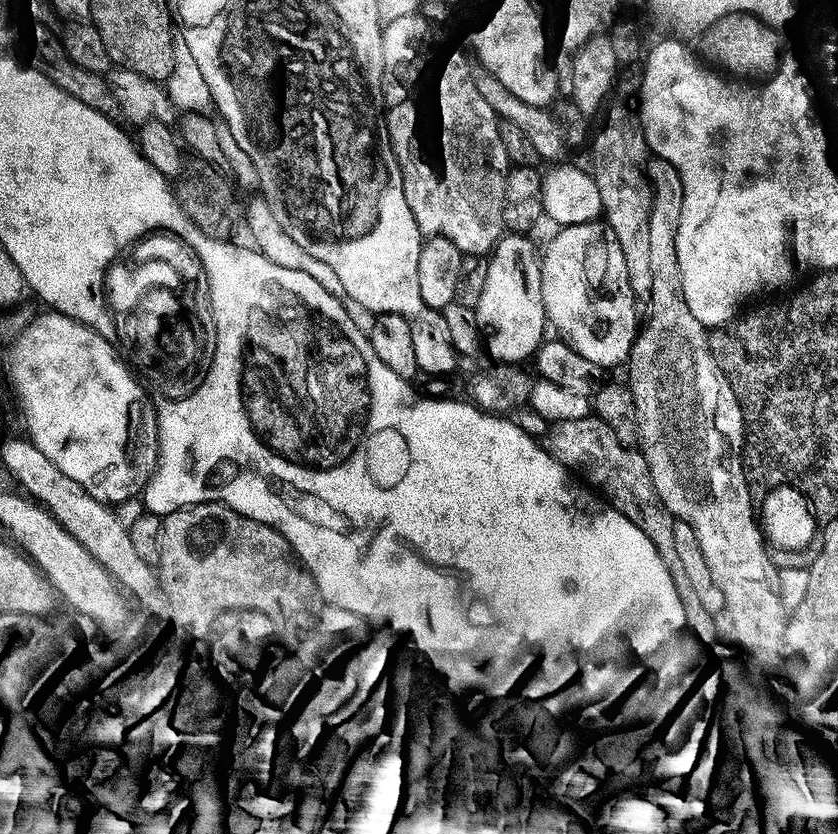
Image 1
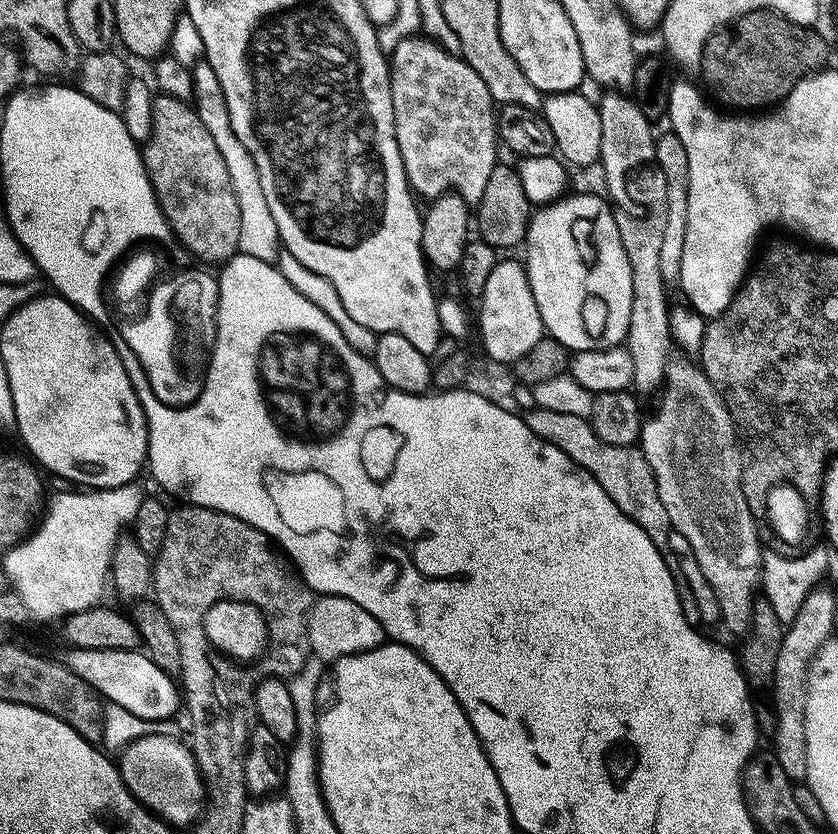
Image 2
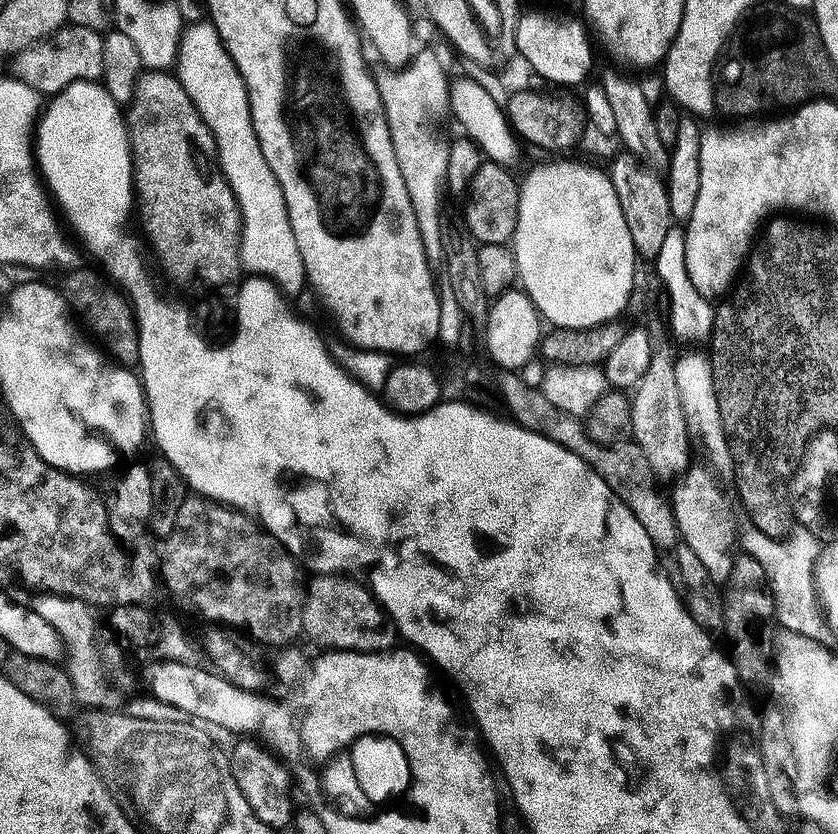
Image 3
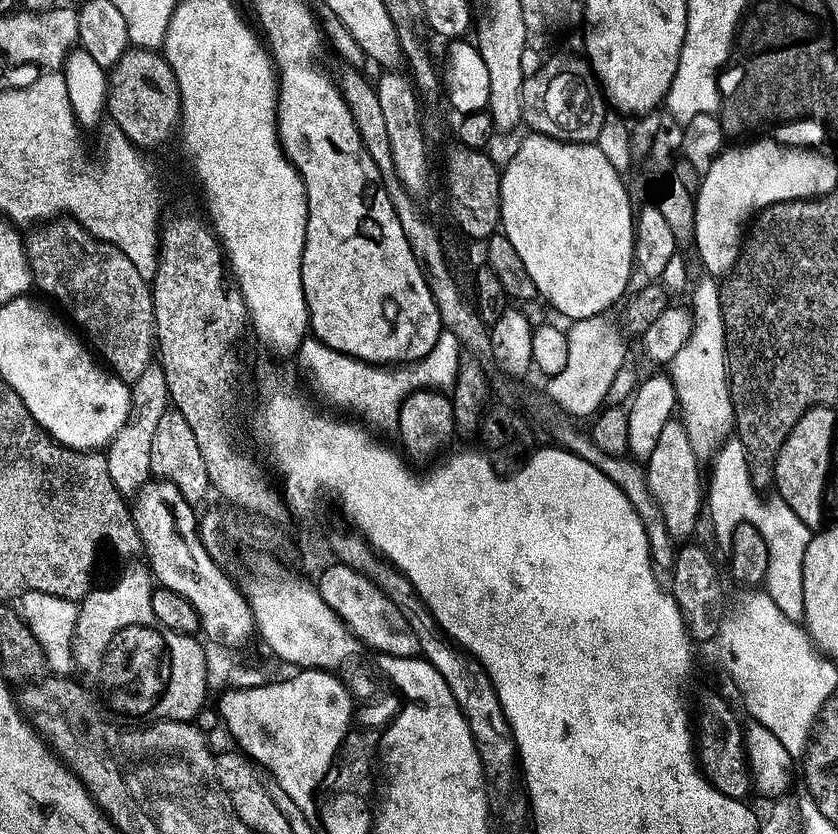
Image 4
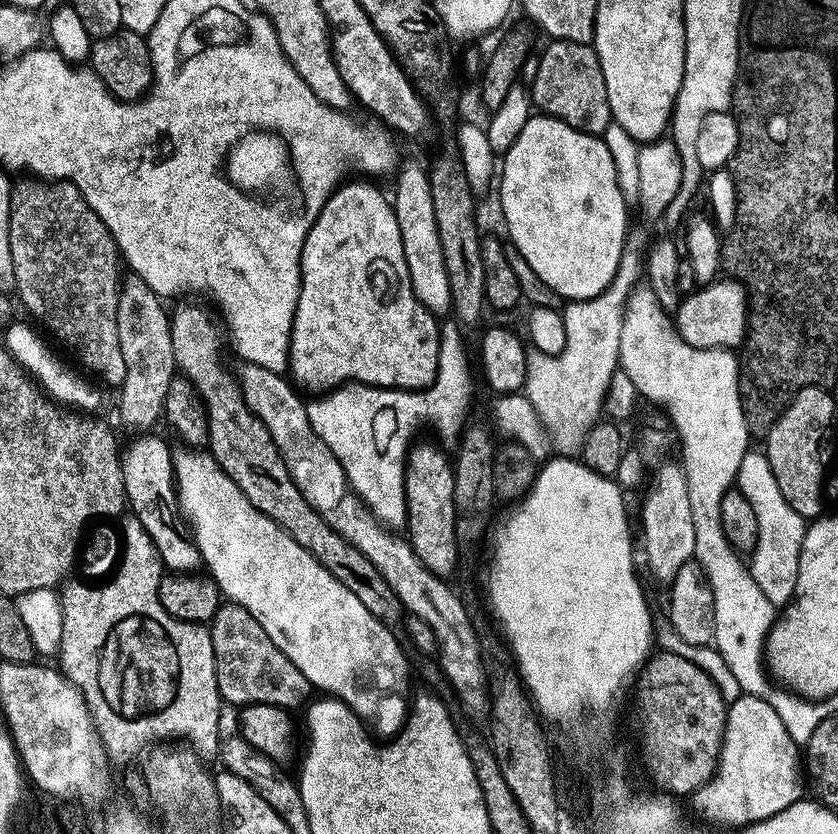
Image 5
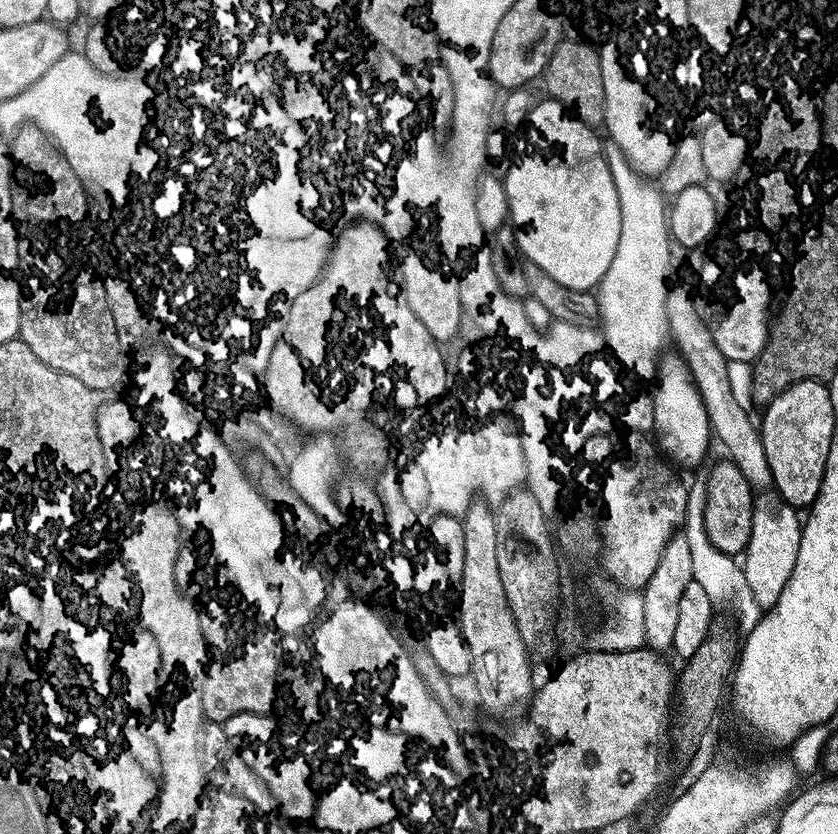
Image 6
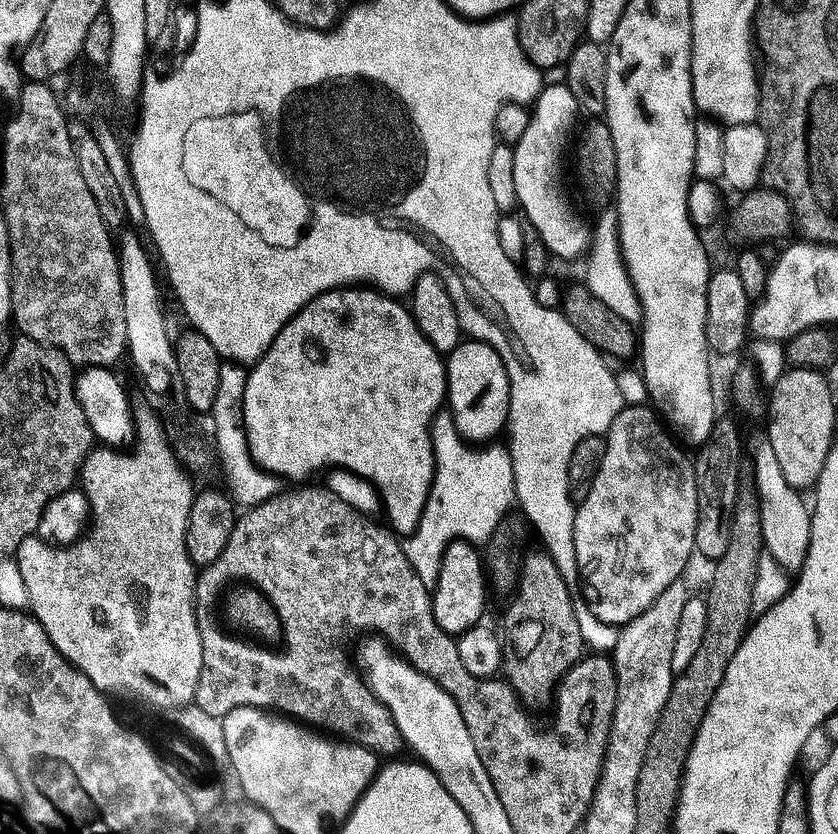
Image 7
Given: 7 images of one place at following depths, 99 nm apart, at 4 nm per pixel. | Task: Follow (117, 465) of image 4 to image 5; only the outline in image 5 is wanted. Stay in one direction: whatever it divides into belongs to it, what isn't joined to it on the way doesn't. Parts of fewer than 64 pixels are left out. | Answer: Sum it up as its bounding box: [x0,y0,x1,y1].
[118,276,178,434]

